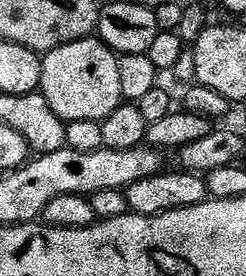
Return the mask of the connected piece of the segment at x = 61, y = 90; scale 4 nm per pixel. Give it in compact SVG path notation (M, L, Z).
M91 37L57 47L42 55L42 95L67 123L72 121L103 121L124 100L120 93L118 55L101 39Z

